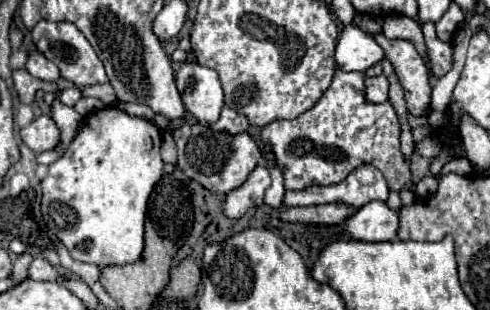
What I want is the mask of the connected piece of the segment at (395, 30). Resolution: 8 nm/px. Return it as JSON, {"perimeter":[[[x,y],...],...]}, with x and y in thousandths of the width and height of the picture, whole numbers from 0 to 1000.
{"perimeter":[[[796,52],[784,71],[784,116],[788,123],[820,123],[820,129],[841,135],[849,148],[849,161],[857,168],[857,181],[865,194],[873,194],[861,90],[857,90],[857,77],[849,65],[833,58],[833,52]]]}

